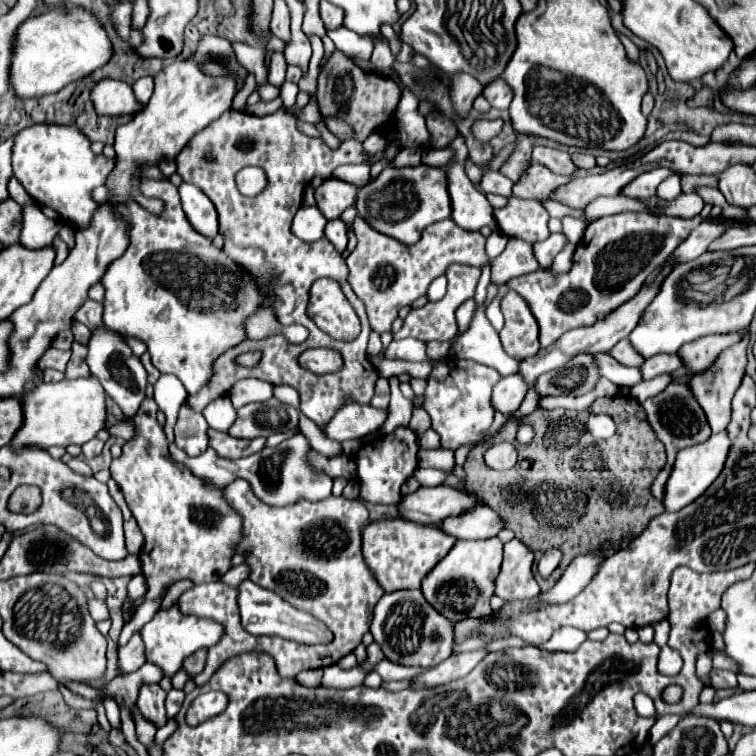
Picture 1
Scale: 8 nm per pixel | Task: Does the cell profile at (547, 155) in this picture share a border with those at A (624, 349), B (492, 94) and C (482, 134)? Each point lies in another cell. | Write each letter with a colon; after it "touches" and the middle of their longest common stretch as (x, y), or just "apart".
A: apart
B: apart
C: apart

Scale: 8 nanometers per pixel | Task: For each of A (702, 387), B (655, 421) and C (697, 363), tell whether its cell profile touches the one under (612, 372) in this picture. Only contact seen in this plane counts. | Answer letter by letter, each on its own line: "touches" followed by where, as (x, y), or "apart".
A: apart
B: apart
C: apart

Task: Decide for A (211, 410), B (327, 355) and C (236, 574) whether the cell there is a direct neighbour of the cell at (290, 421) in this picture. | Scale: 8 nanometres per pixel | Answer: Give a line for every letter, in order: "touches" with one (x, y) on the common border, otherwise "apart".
A: touches (234, 420)
B: apart
C: apart

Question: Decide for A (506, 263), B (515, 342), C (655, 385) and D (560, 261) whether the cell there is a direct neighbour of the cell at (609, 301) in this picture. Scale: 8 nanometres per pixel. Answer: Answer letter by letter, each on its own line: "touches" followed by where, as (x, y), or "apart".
A: touches (522, 275)
B: touches (530, 312)
C: apart
D: touches (570, 265)

